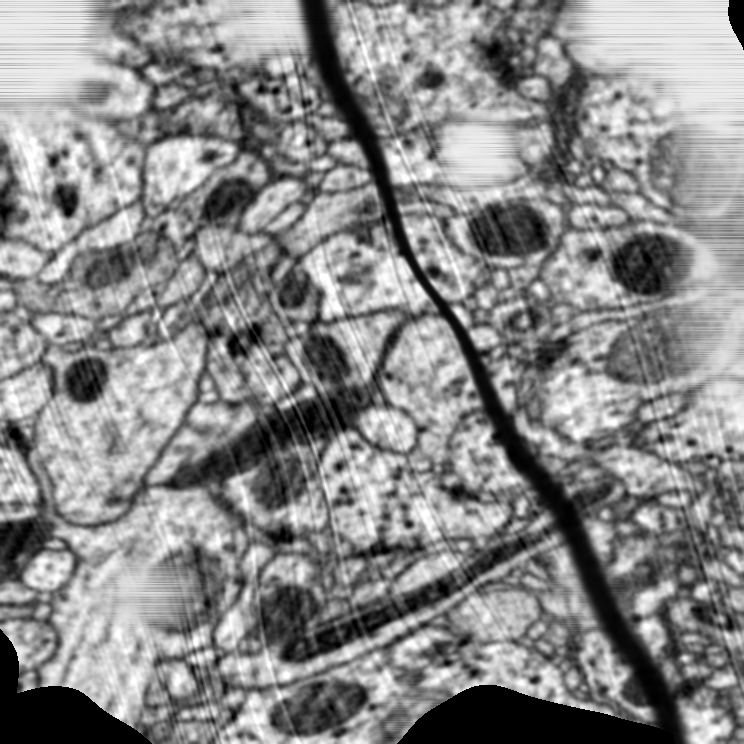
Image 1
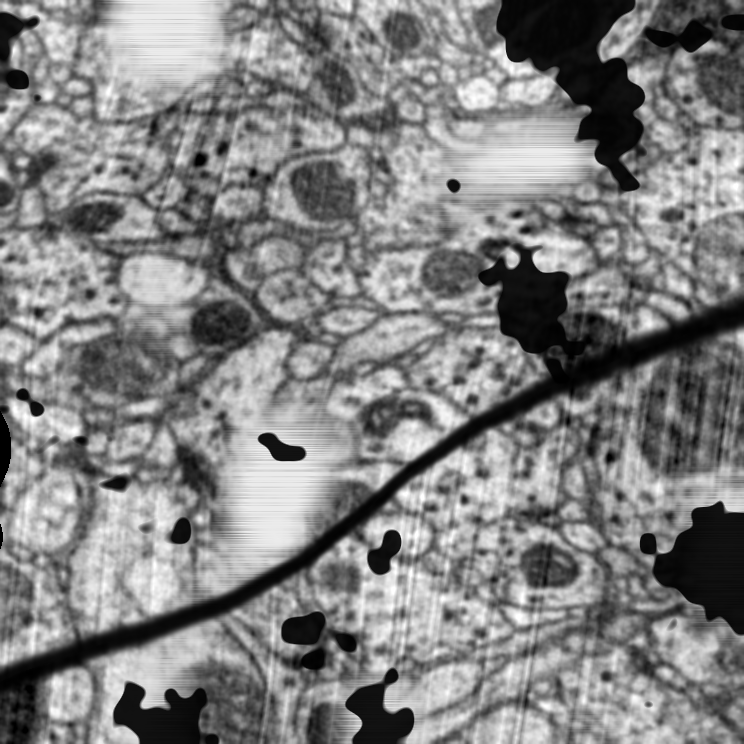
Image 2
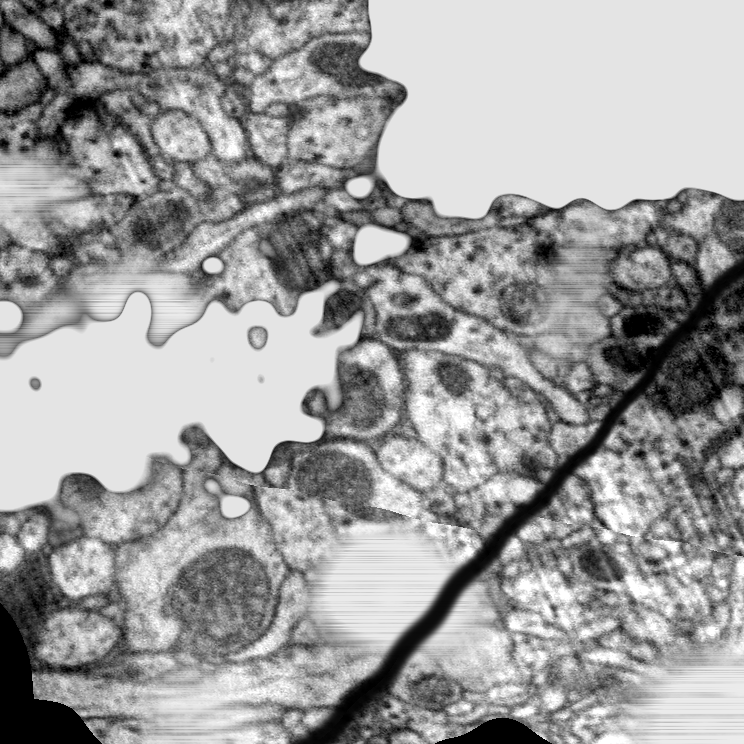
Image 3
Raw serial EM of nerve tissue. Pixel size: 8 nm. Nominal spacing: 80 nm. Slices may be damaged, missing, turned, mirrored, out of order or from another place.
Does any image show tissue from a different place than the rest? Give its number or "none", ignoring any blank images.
none

